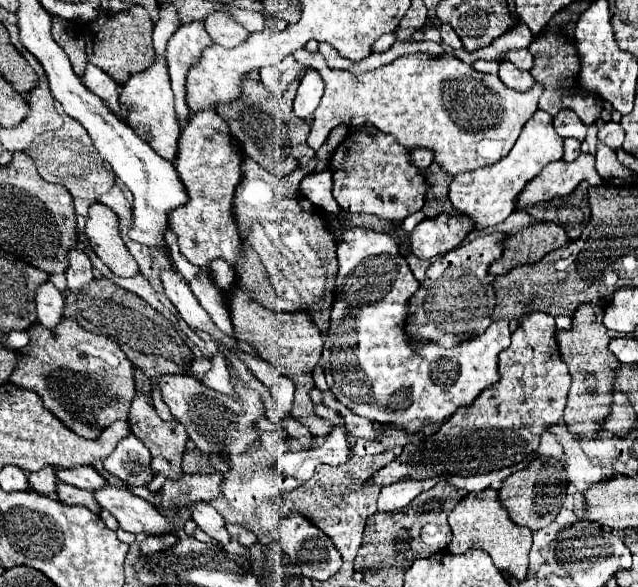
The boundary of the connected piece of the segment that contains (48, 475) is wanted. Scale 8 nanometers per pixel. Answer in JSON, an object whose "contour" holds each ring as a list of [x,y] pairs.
{"contour":[[[45,467],[37,473],[29,473],[29,491],[35,491],[39,495],[45,497],[55,497],[55,489],[57,489],[57,479],[55,479],[55,469],[53,467]]]}

